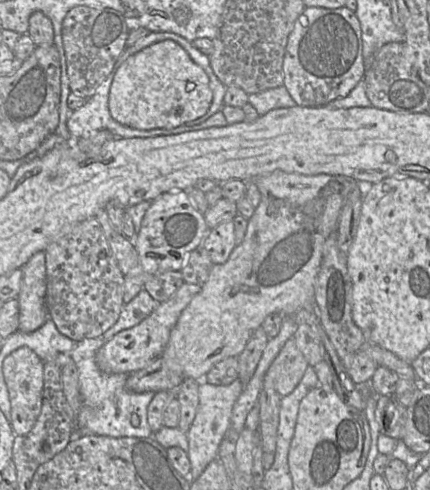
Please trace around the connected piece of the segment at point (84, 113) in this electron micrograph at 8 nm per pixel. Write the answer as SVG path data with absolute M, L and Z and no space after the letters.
M112 70L93 96L87 98L86 103L72 111L67 119L67 129L74 139L86 139L97 135L102 130L109 130L111 125L119 126L109 111L109 91L117 70Z

